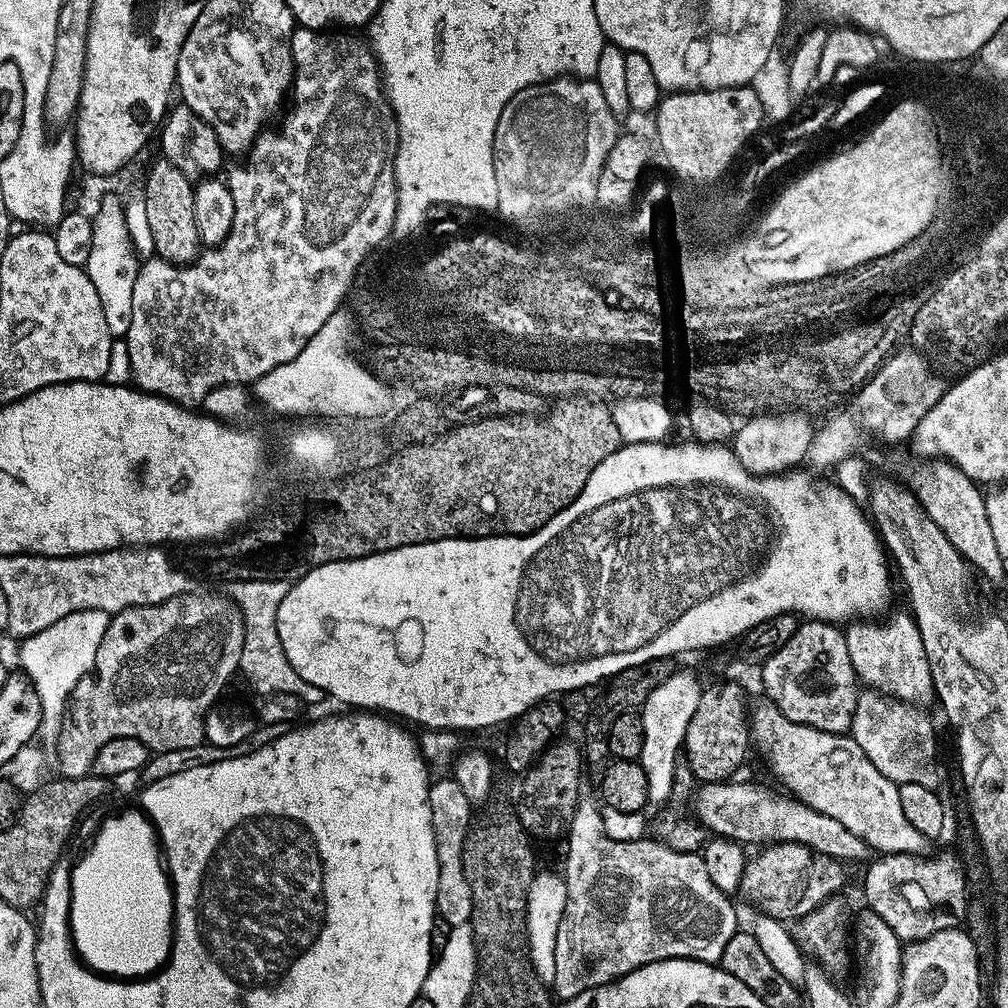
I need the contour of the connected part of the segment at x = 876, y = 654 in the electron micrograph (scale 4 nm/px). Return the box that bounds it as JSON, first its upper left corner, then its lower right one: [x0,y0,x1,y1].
[843,615,936,706]

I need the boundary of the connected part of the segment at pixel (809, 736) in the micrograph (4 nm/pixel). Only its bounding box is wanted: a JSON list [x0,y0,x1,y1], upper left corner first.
[751,703,930,856]

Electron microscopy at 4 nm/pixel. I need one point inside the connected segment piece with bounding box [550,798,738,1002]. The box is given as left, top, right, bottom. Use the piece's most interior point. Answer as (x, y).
(628, 903)

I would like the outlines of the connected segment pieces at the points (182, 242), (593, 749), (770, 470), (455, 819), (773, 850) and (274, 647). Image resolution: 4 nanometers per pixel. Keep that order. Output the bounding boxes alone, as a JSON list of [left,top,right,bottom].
[[145,158,202,264],[582,656,678,774],[732,410,814,475],[428,778,474,926],[740,840,845,922],[231,580,322,706]]

